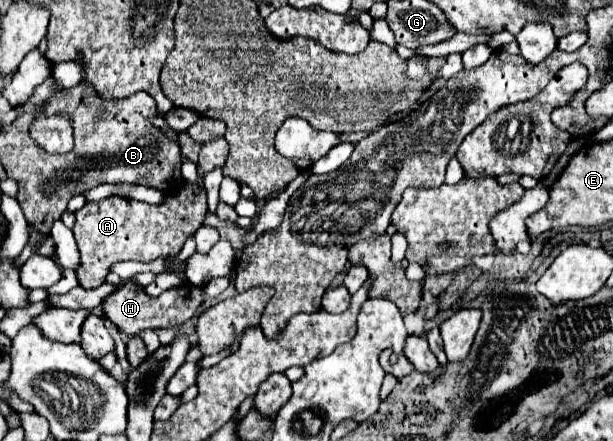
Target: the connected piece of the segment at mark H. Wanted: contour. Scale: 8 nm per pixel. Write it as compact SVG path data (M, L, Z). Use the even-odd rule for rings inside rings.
M129 279L103 301L103 313L107 319L111 319L113 325L123 329L127 335L139 335L143 329L161 329L185 323L195 315L201 303L203 303L203 291L201 287L195 287L191 283L183 283L179 287L163 291L159 297L151 297L145 293L143 285Z

